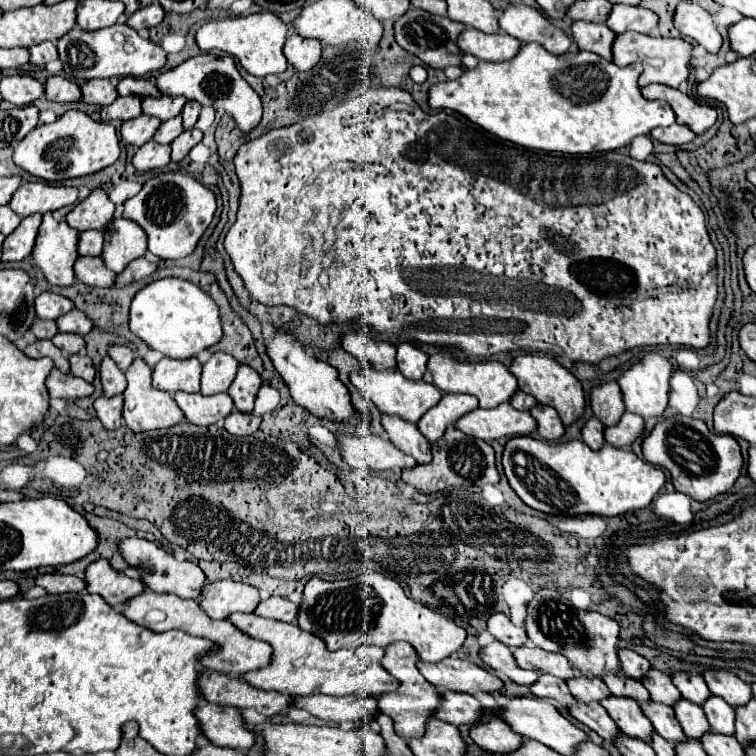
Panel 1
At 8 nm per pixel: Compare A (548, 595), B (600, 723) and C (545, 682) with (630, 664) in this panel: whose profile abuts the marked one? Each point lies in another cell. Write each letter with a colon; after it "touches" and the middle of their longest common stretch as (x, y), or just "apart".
A: touches (619, 660)
B: apart
C: apart

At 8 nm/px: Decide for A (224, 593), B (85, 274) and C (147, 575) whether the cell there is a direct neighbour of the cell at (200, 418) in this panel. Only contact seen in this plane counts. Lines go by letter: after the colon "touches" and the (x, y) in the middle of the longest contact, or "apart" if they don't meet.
A: apart
B: apart
C: apart

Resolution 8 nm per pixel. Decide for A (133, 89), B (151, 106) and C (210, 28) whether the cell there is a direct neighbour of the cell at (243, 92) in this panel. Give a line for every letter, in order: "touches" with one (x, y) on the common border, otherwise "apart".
A: touches (157, 87)
B: touches (176, 95)
C: touches (219, 53)

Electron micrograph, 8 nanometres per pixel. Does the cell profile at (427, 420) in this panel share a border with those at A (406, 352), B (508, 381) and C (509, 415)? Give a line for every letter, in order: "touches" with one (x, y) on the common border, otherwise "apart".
A: apart
B: touches (464, 393)
C: touches (465, 413)

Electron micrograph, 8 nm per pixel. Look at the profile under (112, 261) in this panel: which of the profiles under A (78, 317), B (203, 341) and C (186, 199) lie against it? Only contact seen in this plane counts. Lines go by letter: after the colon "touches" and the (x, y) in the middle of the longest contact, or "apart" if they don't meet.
A: apart
B: apart
C: touches (141, 229)

